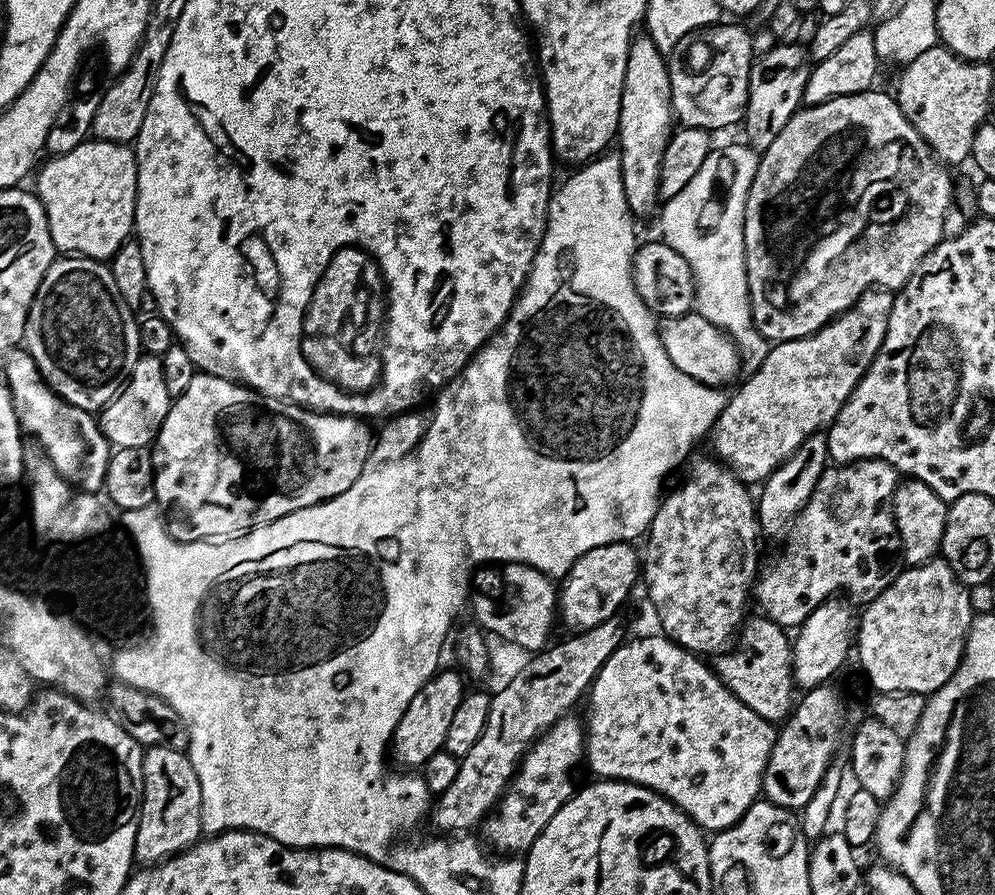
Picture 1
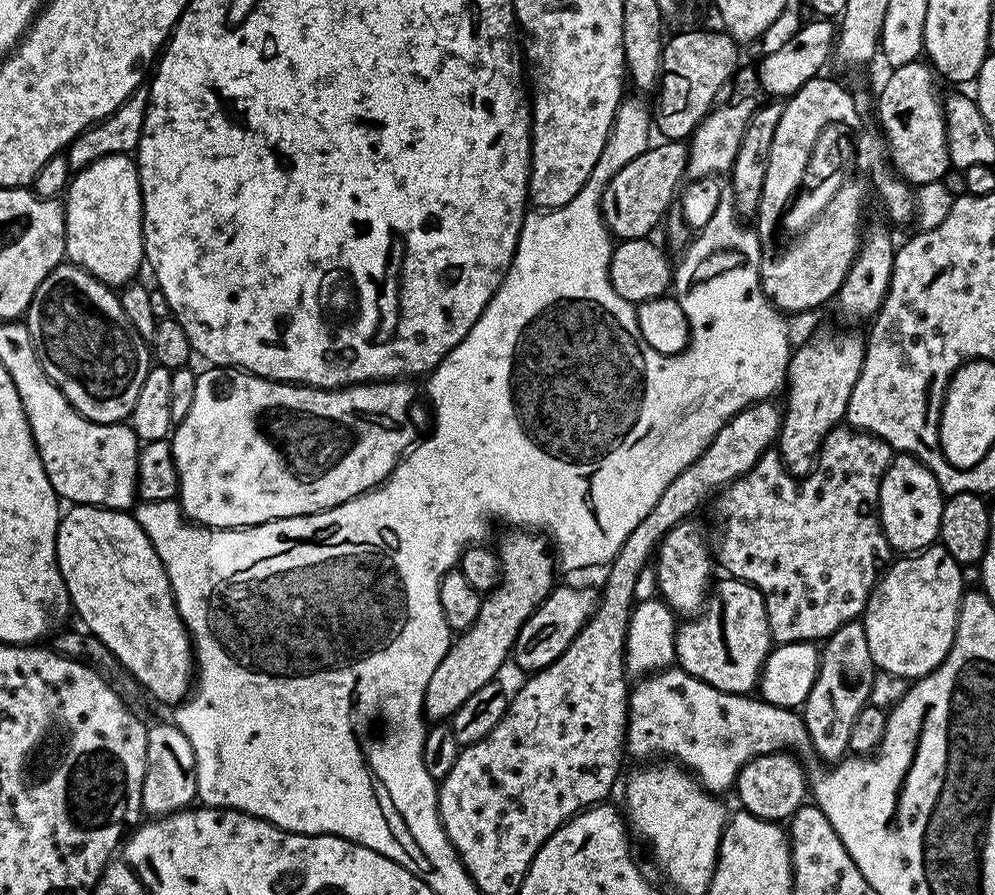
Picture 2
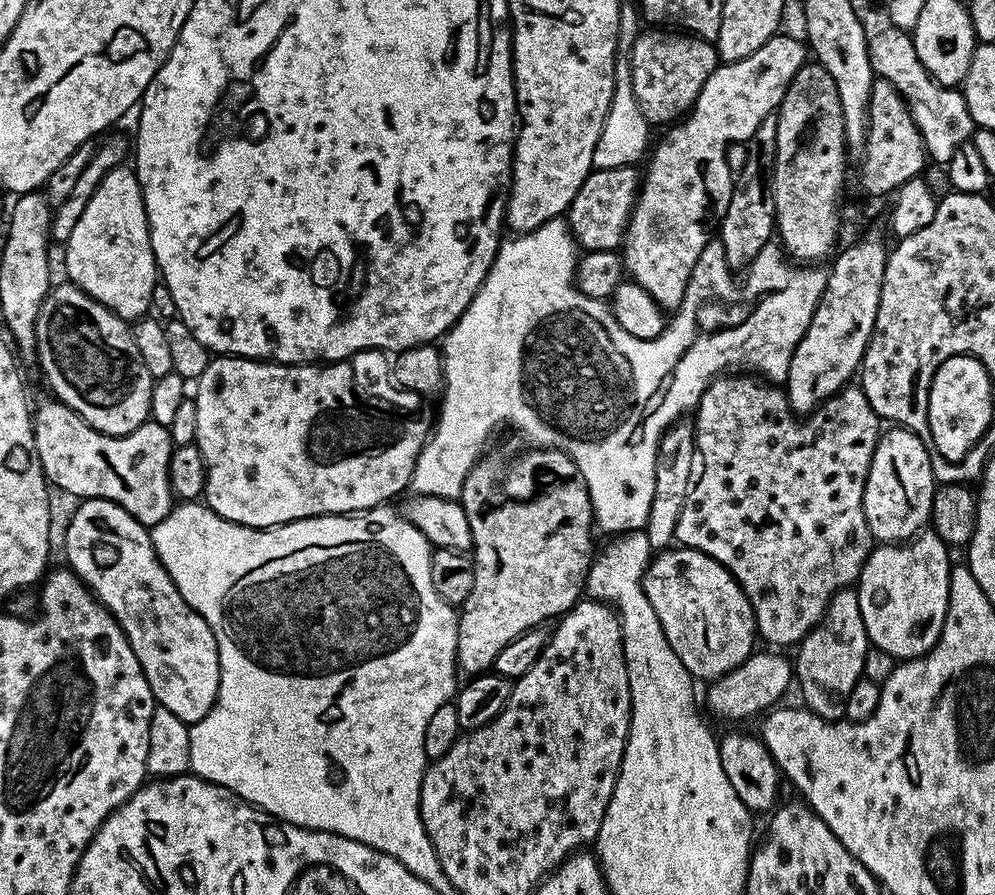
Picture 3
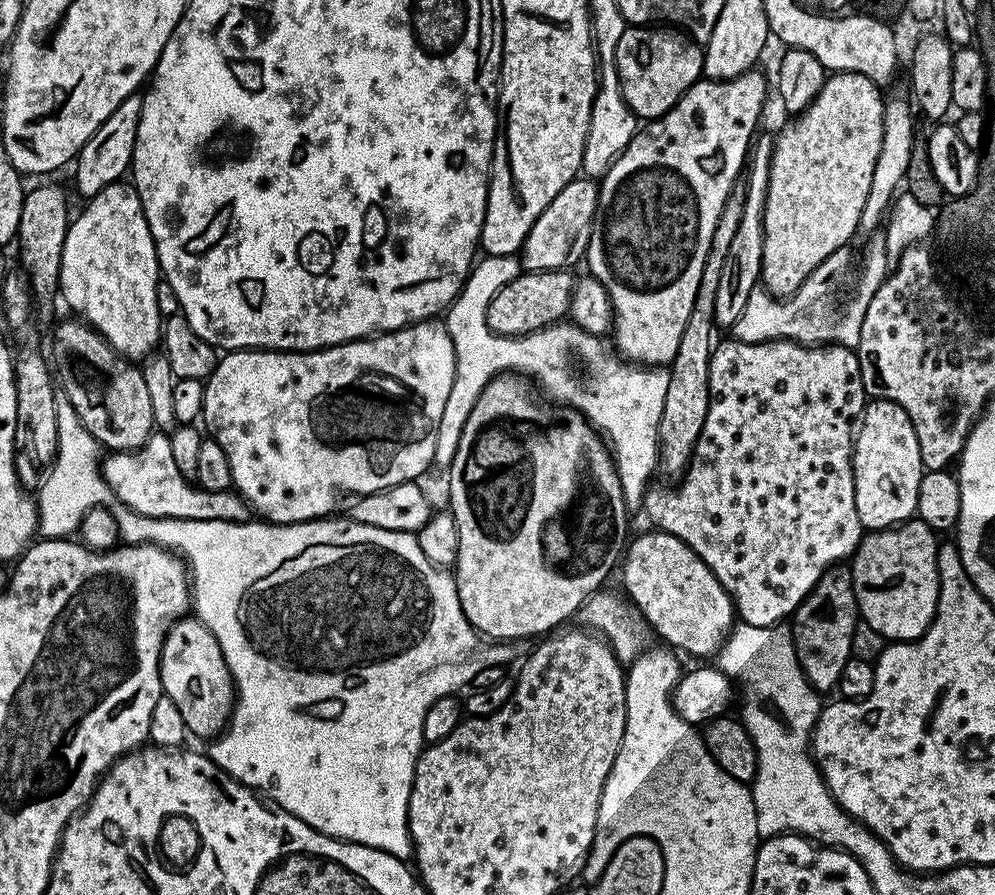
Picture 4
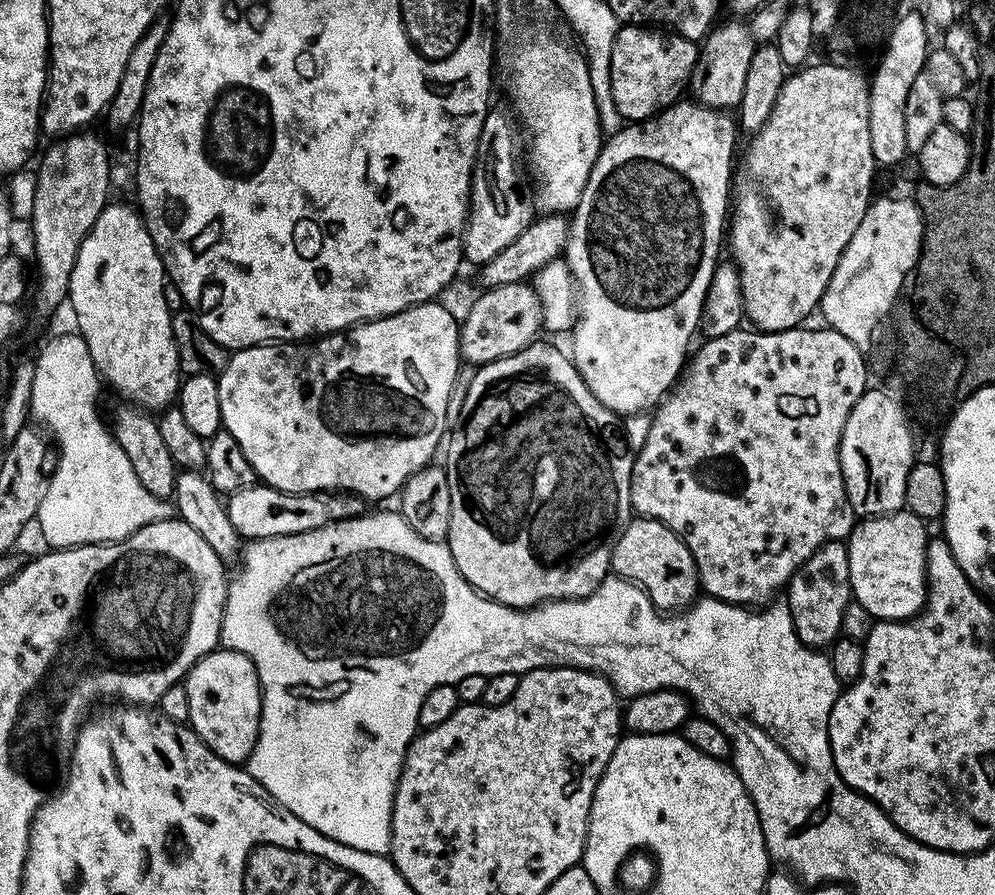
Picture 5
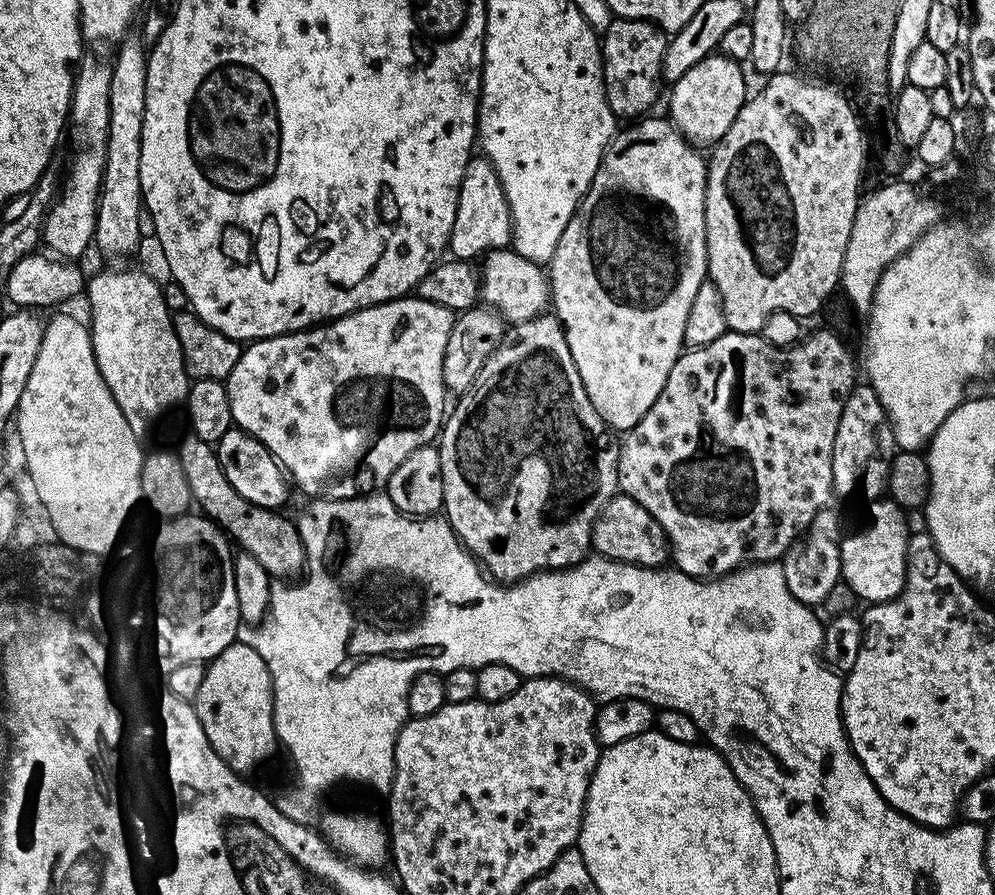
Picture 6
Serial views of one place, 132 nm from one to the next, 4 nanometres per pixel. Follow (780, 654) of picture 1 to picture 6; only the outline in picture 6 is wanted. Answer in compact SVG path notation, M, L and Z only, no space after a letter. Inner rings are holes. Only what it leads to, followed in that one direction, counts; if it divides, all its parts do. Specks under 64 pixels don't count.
M623 494L612 496L594 522L592 548L597 556L605 556L623 564L636 564L639 568L659 568L670 556L668 536L662 526L658 526L650 510L646 510L646 506L638 506L634 498Z

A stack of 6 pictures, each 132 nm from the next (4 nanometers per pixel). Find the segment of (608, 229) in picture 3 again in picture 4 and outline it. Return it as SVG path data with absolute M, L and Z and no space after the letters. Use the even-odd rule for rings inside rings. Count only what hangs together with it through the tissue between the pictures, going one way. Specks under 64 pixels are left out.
M592 178L571 180L542 210L542 214L530 228L530 234L524 239L522 264L530 272L555 272L568 270L585 259L592 233L592 223L596 220L596 207L600 201L597 181Z

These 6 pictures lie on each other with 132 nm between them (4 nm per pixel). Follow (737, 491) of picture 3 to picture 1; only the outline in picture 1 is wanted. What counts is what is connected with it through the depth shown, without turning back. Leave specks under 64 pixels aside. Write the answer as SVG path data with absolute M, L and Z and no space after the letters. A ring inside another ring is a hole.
M856 458L837 465L837 468L825 467L824 473L818 478L818 486L814 486L814 494L810 494L806 506L790 525L790 535L783 541L784 553L773 564L768 564L765 568L763 565L759 569L758 579L754 584L754 600L755 603L756 600L760 603L759 611L785 630L799 629L806 618L810 618L810 614L818 610L818 606L837 594L853 596L861 602L871 600L873 596L886 590L888 581L894 575L893 569L888 569L887 552L894 548L896 536L892 505L892 495L896 493L898 483L895 466L875 458Z

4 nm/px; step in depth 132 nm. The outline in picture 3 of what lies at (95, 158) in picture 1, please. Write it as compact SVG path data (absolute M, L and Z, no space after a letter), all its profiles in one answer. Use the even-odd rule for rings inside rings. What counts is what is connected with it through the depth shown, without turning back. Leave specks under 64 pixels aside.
M131 167L110 170L98 190L86 202L78 226L63 245L67 279L90 298L106 306L123 320L135 322L149 315L151 292L158 283L156 259L148 233L148 219L140 183Z

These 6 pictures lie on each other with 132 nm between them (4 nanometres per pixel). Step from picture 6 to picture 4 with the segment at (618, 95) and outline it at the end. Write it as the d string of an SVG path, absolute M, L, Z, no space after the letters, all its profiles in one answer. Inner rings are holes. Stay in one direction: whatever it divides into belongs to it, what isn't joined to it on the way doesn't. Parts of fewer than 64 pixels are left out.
M628 26L618 42L616 65L626 106L647 122L665 116L704 76L704 50L691 36L672 26Z

